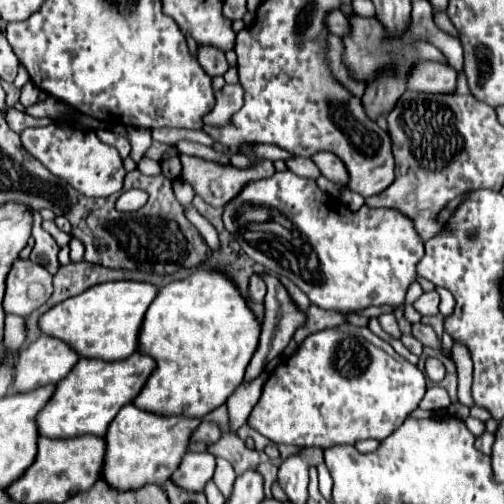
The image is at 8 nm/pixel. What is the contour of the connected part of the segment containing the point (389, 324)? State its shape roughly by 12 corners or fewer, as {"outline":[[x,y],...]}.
{"outline":[[381,315],[379,323],[393,337],[401,337],[395,315]]}

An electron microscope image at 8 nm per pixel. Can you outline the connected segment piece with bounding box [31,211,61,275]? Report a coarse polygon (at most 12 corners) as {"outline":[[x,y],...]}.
{"outline":[[33,211],[35,247],[31,261],[51,275],[61,267],[61,247],[41,227],[41,215]]}

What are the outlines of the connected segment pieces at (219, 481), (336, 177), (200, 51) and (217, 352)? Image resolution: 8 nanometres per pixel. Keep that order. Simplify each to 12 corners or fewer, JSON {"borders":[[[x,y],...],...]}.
{"borders":[[[217,457],[213,481],[229,499],[235,471],[229,461]],[[315,153],[311,161],[333,183],[347,185],[345,165],[333,153]],[[197,45],[197,61],[211,77],[229,69],[225,53]],[[219,269],[165,285],[135,397],[203,419],[243,381],[261,321]]]}

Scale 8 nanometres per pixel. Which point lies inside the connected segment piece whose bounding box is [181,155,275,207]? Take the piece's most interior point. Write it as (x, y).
(217, 185)

